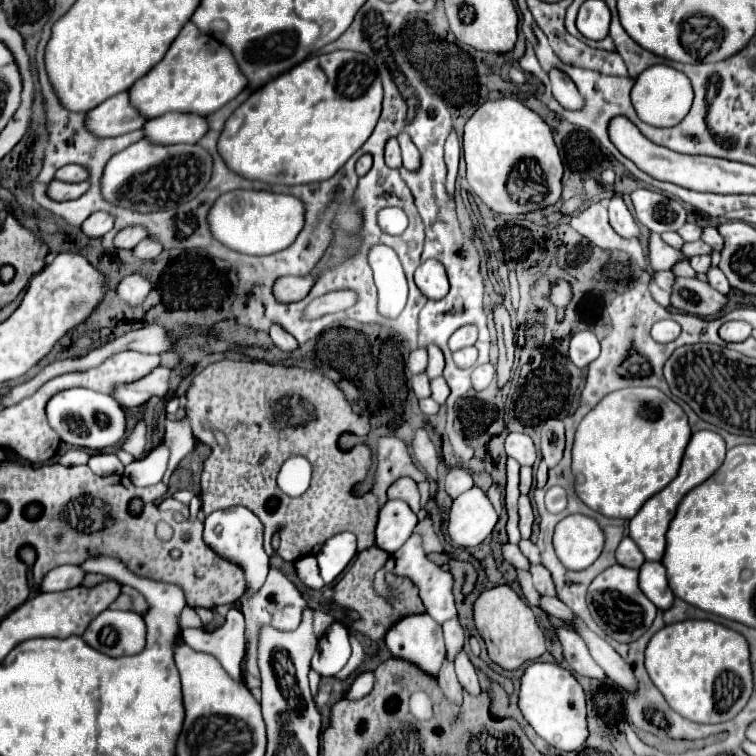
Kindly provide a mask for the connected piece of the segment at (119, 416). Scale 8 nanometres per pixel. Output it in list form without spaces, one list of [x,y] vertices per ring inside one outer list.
[[[69,388],[55,394],[47,404],[47,418],[63,442],[97,452],[121,444],[127,430],[127,418],[121,406],[111,396],[89,388]]]

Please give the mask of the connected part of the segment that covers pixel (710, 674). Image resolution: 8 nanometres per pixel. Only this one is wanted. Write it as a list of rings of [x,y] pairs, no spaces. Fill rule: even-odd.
[[[683,620],[661,628],[649,640],[645,668],[667,704],[699,724],[719,724],[735,718],[753,692],[753,670],[745,636],[711,620]]]

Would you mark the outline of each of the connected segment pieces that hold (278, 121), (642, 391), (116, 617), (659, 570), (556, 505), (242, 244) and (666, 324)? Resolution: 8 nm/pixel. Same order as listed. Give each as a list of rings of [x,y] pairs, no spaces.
[[[337,50],[313,56],[261,86],[233,112],[219,138],[219,154],[233,172],[249,180],[261,180],[269,184],[309,184],[327,180],[371,136],[381,114],[381,100],[381,78],[377,74],[375,62],[369,56],[353,50]]]
[[[623,388],[607,394],[579,424],[573,444],[573,474],[577,496],[607,518],[631,520],[641,506],[663,490],[679,472],[681,458],[691,440],[687,414],[657,388]]]
[[[105,610],[89,624],[83,640],[113,658],[139,654],[145,648],[145,622],[137,612]]]
[[[645,562],[639,570],[639,586],[643,594],[659,608],[669,610],[675,602],[675,594],[669,592],[669,582],[665,574],[665,566],[661,562]]]
[[[553,486],[547,490],[545,506],[549,512],[561,512],[567,506],[567,492],[561,486]]]
[[[233,190],[217,198],[209,210],[209,226],[213,236],[231,250],[251,256],[275,254],[291,246],[305,226],[303,202],[289,194],[277,194],[267,190]]]
[[[659,320],[651,328],[651,336],[657,342],[671,342],[679,336],[679,332],[681,332],[681,326],[675,320]]]

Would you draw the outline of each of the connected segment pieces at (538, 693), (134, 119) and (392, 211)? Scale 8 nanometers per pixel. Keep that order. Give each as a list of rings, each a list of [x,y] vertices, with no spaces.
[[[541,662],[527,666],[519,688],[519,708],[527,722],[549,746],[559,750],[581,750],[585,746],[589,736],[585,704],[585,692],[569,670],[557,664]]]
[[[129,92],[115,94],[91,112],[87,112],[87,128],[103,138],[121,136],[133,130],[141,130],[147,118],[143,118],[129,102]]]
[[[383,208],[379,212],[377,220],[379,220],[381,230],[387,234],[403,234],[409,224],[407,214],[401,208]]]

